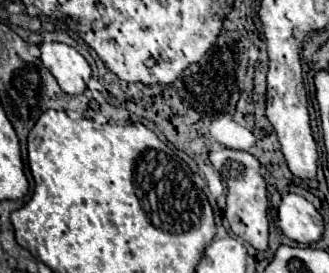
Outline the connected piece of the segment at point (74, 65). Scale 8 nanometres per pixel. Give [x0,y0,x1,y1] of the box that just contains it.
[40,42,92,96]

